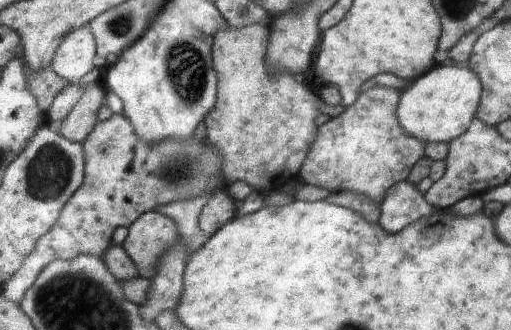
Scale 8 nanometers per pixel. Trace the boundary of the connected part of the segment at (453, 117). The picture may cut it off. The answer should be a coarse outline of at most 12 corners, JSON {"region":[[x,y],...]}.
{"region":[[436,66],[401,93],[398,122],[450,143],[477,117],[481,78]]}

